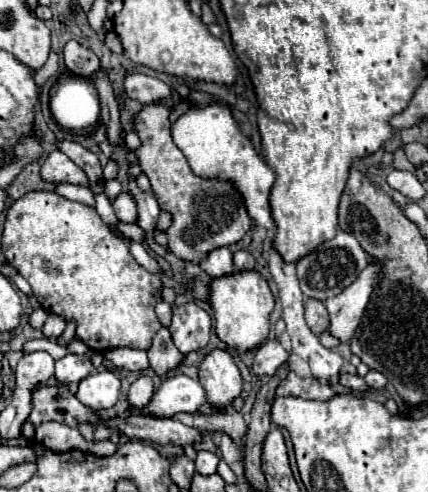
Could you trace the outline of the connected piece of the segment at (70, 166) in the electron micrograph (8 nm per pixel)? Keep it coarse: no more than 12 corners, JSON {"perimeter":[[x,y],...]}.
{"perimeter":[[61,150],[49,152],[41,176],[53,184],[87,184],[87,174]]}

